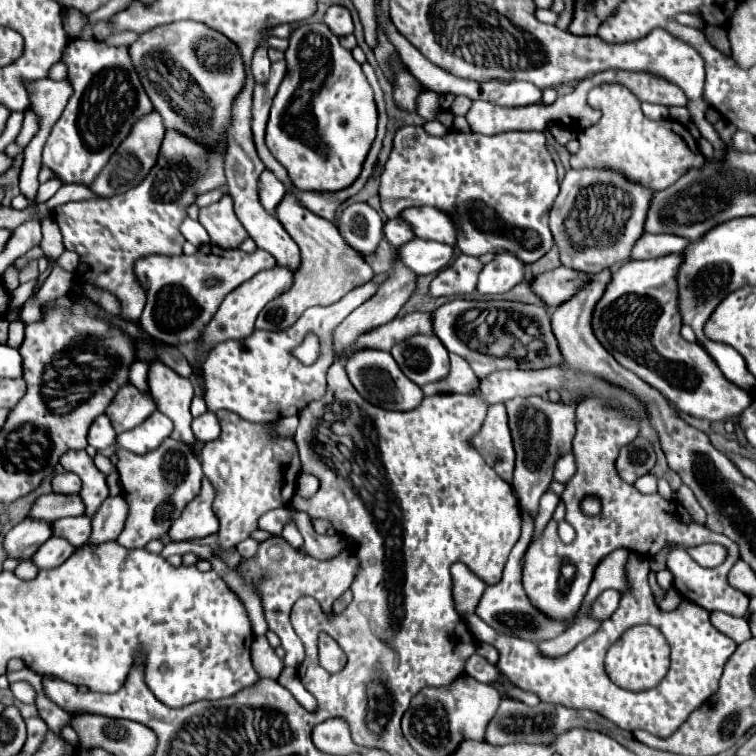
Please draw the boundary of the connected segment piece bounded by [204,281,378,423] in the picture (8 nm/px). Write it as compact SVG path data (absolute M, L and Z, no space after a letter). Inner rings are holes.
M368 283L352 289L340 301L328 307L312 307L302 313L302 317L284 331L254 331L248 339L226 341L212 349L204 363L206 381L206 405L210 411L228 409L250 423L276 421L276 417L298 415L308 403L318 401L326 393L326 371L334 363L332 333L334 329L372 293L378 285ZM314 333L320 339L320 357L314 365L302 365L292 351L304 341L306 335Z

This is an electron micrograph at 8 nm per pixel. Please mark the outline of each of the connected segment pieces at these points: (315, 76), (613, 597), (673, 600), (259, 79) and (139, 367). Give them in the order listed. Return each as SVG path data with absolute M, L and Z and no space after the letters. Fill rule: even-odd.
M304 23L290 35L286 63L288 71L274 97L266 127L266 145L272 155L286 167L290 181L300 191L346 189L358 179L366 155L376 139L378 111L374 91L362 73L360 63L356 63L352 53L338 43L338 37L324 23Z
M606 589L590 605L590 617L604 621L618 609L618 603L620 603L620 593L616 589Z
M670 589L668 595L666 595L666 599L662 599L662 601L658 603L658 607L660 607L662 611L674 611L674 609L678 607L678 603L680 603L680 595L678 595L674 589Z
M260 47L252 59L252 75L256 83L264 83L268 79L268 73L270 73L270 59L266 53L266 47Z
M136 361L130 367L130 381L136 389L148 391L148 365L150 361Z

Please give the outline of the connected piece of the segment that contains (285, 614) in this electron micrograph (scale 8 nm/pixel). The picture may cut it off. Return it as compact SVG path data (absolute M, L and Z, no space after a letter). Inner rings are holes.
M272 537L260 545L260 553L258 553L256 561L252 561L252 565L248 565L248 569L244 569L244 573L248 573L248 577L252 577L252 581L256 581L256 589L260 589L260 595L264 595L264 615L266 615L270 629L282 639L282 647L286 649L286 657L284 657L286 667L298 667L304 661L304 645L300 643L298 635L294 633L294 629L290 625L292 605L298 601L298 597L310 595L320 603L320 607L326 613L332 611L332 603L346 589L350 589L350 585L356 577L356 571L358 571L358 559L352 549L346 549L344 553L340 553L338 557L334 557L330 561L318 561L318 559L312 559L312 557L302 555L300 551L292 549L282 537ZM274 545L280 547L278 559L270 557L270 547L274 547Z

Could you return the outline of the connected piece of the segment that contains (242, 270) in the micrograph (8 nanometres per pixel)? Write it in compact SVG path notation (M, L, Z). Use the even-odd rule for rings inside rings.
M202 245L196 255L148 255L134 263L136 279L146 291L146 307L140 317L142 329L156 341L166 345L190 343L200 337L204 325L212 319L224 297L240 287L244 281L252 279L256 273L272 269L276 259L256 249L254 253L244 253L240 249L222 249L216 245ZM214 279L214 285L208 281Z

